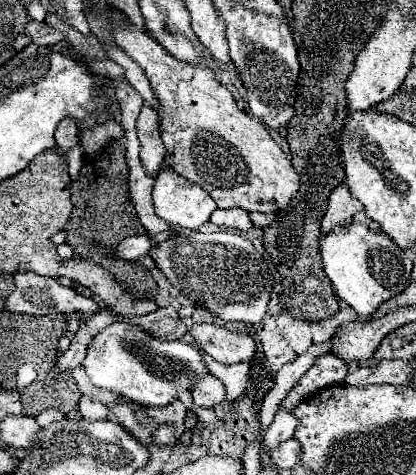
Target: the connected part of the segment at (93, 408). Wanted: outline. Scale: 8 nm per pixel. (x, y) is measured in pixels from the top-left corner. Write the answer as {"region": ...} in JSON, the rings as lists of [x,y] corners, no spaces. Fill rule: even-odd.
{"region":[[[86,395],[80,397],[80,401],[78,401],[78,411],[80,411],[82,417],[90,417],[90,421],[96,421],[98,417],[106,417],[106,415],[108,415],[108,407],[106,407],[106,405],[102,405],[100,401],[90,399],[90,397],[86,397]]]}

